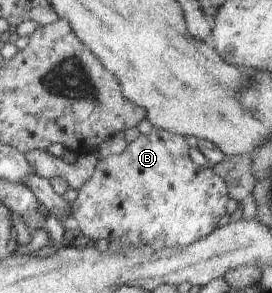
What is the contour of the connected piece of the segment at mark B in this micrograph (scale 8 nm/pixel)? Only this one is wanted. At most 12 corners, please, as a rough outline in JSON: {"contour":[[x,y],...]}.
{"contour":[[152,128],[97,160],[72,225],[111,252],[190,246],[226,184]]}

